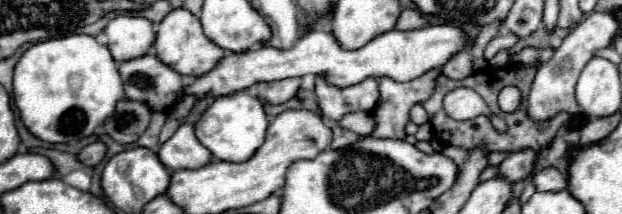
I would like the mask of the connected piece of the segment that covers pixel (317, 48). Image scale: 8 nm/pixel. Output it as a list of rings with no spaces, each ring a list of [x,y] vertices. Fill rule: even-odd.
[[[430,25],[414,31],[392,29],[374,37],[370,43],[366,43],[356,51],[340,49],[332,33],[308,31],[290,49],[276,49],[276,47],[262,45],[258,49],[248,49],[244,53],[228,53],[214,65],[212,71],[192,77],[190,79],[192,83],[184,85],[178,95],[180,97],[194,95],[196,101],[202,101],[206,97],[216,99],[216,97],[244,91],[254,83],[278,81],[288,77],[304,77],[308,73],[326,79],[326,83],[334,87],[350,87],[368,77],[390,77],[394,81],[410,81],[424,75],[430,69],[442,67],[454,53],[458,53],[468,45],[470,41],[466,39],[466,35],[458,27],[450,27],[450,25]]]

